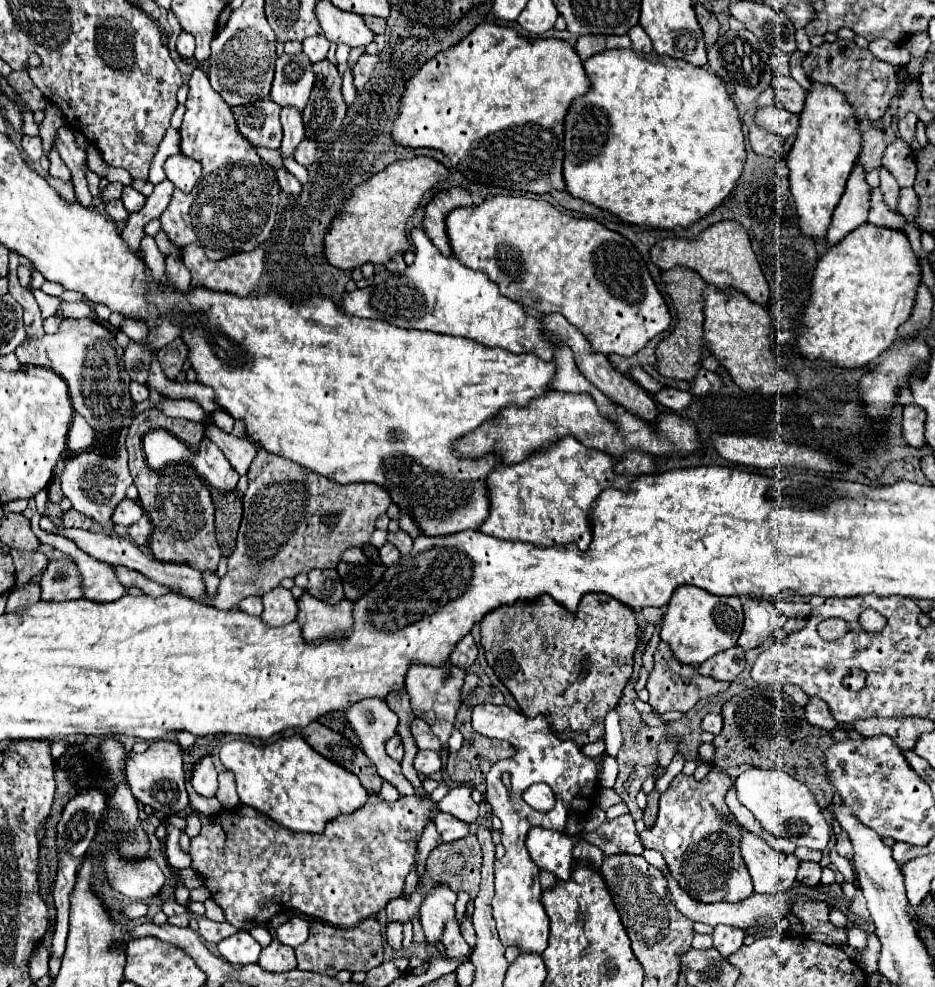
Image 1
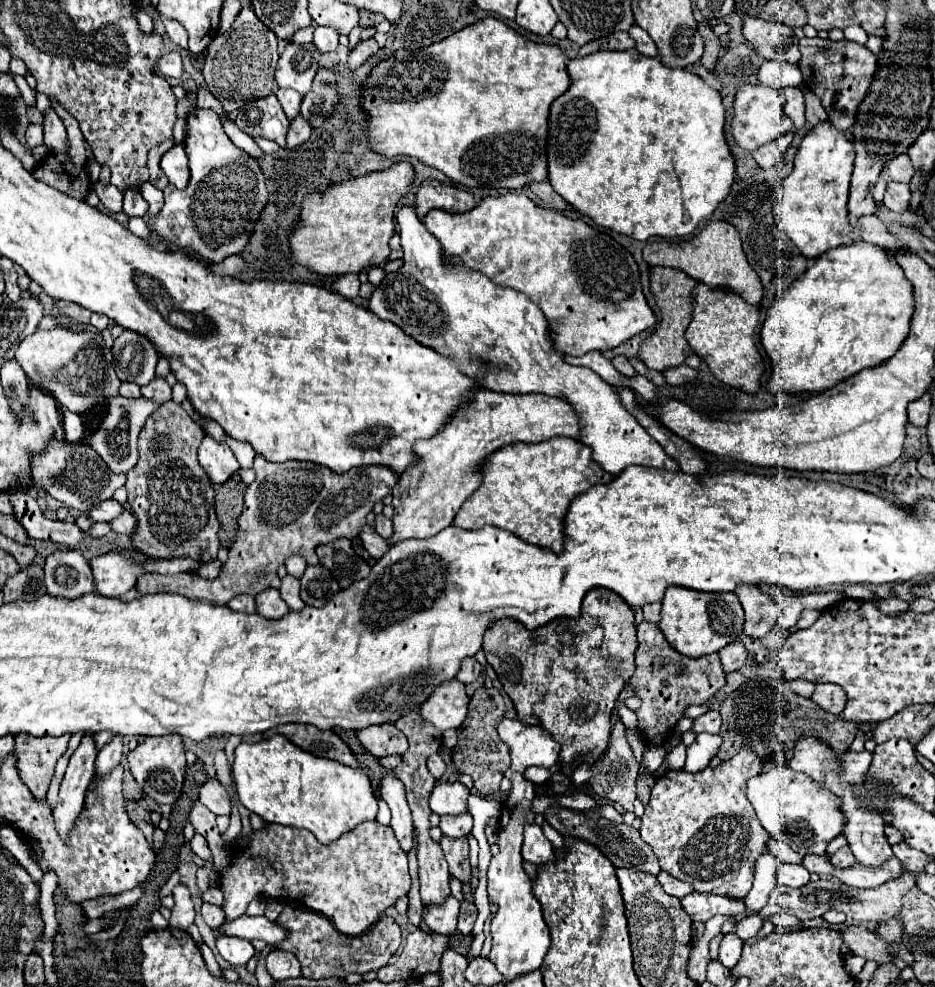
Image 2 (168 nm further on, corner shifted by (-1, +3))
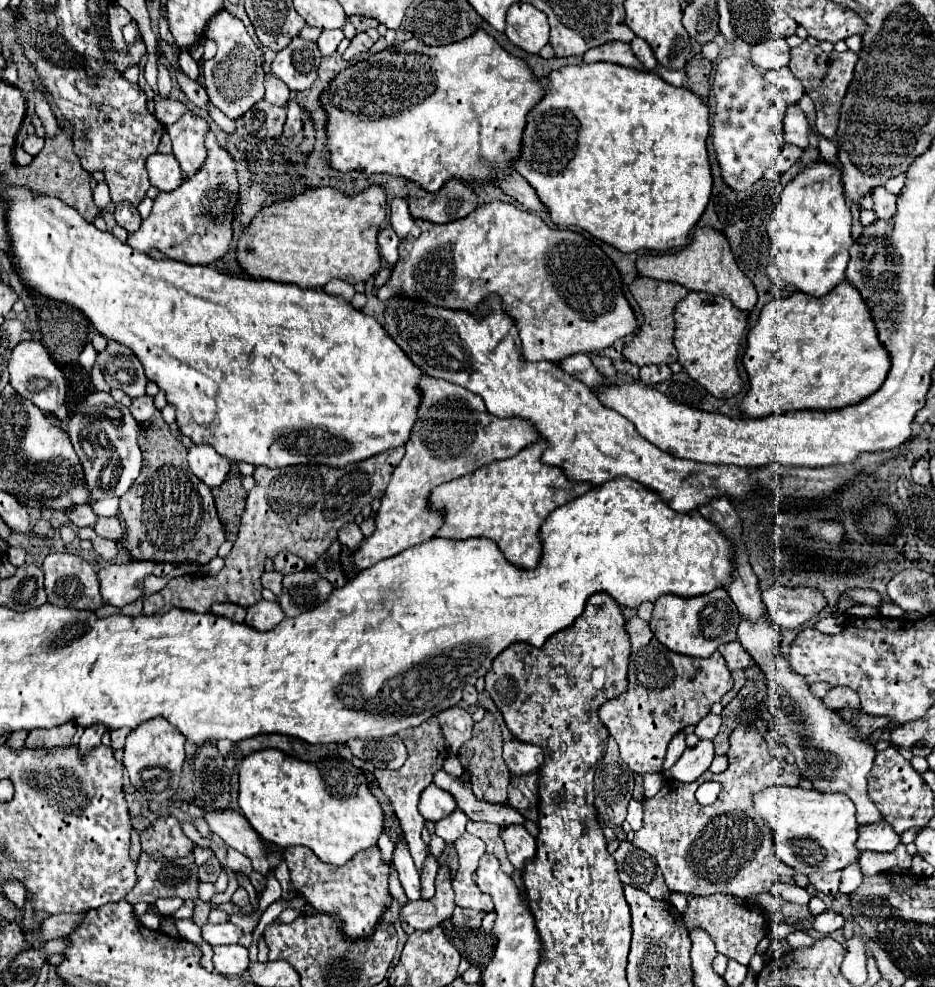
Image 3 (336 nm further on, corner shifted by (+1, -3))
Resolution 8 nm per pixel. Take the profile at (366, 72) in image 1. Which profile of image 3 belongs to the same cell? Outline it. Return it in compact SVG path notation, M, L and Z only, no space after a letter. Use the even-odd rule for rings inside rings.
M358 32L358 34L350 40L350 46L346 48L346 52L344 52L342 56L344 56L344 60L352 60L354 56L358 56L358 54L362 54L362 52L368 52L368 50L372 48L372 44L374 44L374 40L372 40L366 32Z

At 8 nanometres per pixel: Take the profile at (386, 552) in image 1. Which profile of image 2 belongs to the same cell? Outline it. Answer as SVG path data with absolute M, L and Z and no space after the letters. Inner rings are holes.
M364 526L364 528L360 530L360 538L362 538L364 548L366 548L376 560L382 558L384 552L390 548L390 546L386 544L386 540L384 540L372 526Z

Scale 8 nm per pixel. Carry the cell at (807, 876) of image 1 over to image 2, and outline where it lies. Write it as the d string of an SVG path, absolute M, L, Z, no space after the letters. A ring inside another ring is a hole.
M782 864L778 870L780 884L800 888L800 886L808 884L808 880L810 880L810 872L802 864Z

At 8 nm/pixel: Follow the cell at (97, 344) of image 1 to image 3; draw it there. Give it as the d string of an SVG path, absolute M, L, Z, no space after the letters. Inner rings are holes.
M20 342L8 360L8 372L10 372L10 384L12 388L34 402L42 412L54 412L60 404L64 404L66 398L66 378L62 370L52 362L48 350L40 342Z

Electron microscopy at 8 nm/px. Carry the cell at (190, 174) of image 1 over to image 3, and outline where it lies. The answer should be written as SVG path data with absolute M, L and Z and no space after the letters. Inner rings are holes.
M152 154L146 160L146 170L152 186L160 192L172 192L182 184L182 172L172 154Z

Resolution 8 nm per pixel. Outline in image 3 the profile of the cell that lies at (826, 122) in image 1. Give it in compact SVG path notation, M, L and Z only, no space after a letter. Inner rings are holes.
M818 162L806 168L784 188L780 204L768 222L768 238L770 238L770 266L766 268L768 278L772 278L772 282L794 286L798 292L810 294L814 298L828 294L838 282L844 280L844 270L850 258L848 250L854 244L850 226L852 226L852 216L844 200L840 168L826 162Z

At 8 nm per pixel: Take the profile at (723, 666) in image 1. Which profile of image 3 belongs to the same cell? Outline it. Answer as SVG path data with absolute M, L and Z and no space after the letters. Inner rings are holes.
M738 640L728 642L728 644L720 646L720 648L718 648L718 652L724 656L726 666L728 666L732 672L734 672L734 670L744 670L744 668L748 668L748 666L752 664L750 654L740 646L740 642L738 642Z

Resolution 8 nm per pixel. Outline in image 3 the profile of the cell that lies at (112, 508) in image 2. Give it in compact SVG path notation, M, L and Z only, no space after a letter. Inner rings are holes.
M86 504L86 506L74 506L74 508L66 510L64 514L66 514L68 520L70 520L74 526L78 526L78 528L82 528L82 526L94 526L94 522L96 522L96 518L98 518L88 504Z

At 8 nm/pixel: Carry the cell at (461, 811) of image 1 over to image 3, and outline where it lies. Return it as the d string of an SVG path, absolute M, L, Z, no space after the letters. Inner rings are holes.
M430 784L420 796L418 810L424 816L424 820L438 822L440 818L444 818L456 810L456 802L454 802L454 796L446 794L442 788Z

